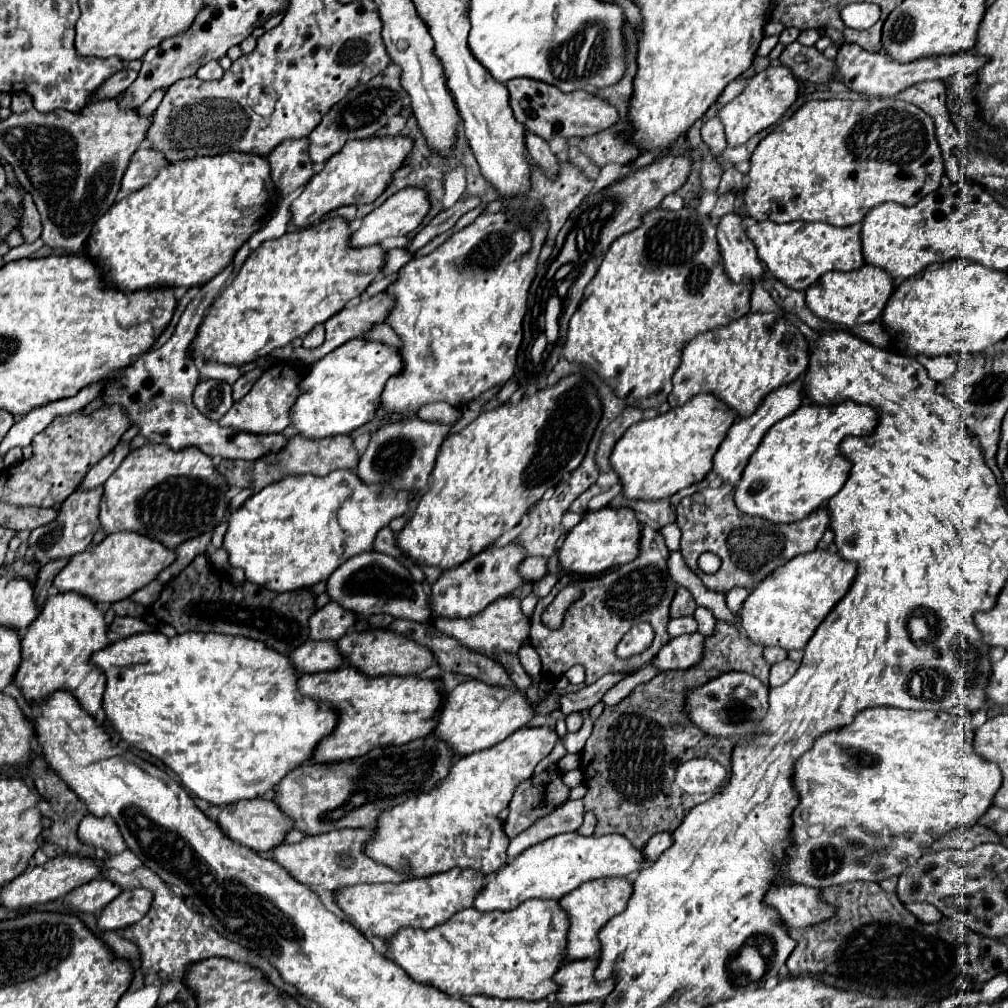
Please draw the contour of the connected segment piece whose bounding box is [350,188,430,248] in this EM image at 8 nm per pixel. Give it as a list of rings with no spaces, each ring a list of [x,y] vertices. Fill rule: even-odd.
[[[404,188],[396,194],[392,194],[384,204],[374,208],[368,216],[364,216],[362,226],[350,234],[350,246],[364,248],[370,244],[378,244],[380,240],[384,240],[388,236],[408,236],[412,230],[416,230],[420,226],[428,208],[430,208],[428,196],[422,188]]]

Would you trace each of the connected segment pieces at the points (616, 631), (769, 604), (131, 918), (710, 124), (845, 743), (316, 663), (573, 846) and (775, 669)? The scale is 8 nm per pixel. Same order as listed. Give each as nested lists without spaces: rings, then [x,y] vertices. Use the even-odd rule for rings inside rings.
[[[648,524],[642,528],[640,548],[646,552],[646,556],[638,556],[630,564],[624,564],[618,570],[618,574],[600,574],[588,580],[584,576],[564,574],[556,582],[552,592],[546,598],[538,600],[536,610],[530,618],[530,644],[534,646],[534,650],[542,660],[542,676],[558,680],[568,668],[580,664],[586,670],[586,684],[592,684],[608,672],[642,668],[646,662],[652,660],[652,656],[660,650],[660,646],[664,646],[670,640],[670,636],[666,634],[666,624],[668,624],[668,608],[676,590],[676,584],[672,582],[670,574],[666,574],[666,560],[670,552],[664,544],[662,534],[658,530],[652,530]],[[566,586],[580,588],[582,598],[570,604],[560,628],[548,628],[542,622],[542,614],[552,604],[556,594]],[[640,622],[648,622],[654,628],[654,642],[642,654],[630,660],[618,660],[614,654],[616,644],[634,624]]]
[[[814,550],[796,556],[752,588],[740,610],[740,626],[754,644],[780,646],[784,650],[804,648],[822,618],[848,592],[854,576],[856,564],[842,560],[838,554]]]
[[[134,888],[134,890],[124,890],[118,894],[98,916],[98,930],[108,932],[108,930],[124,930],[138,922],[150,908],[150,896],[152,892],[144,888]]]
[[[710,118],[704,126],[702,126],[702,140],[708,146],[710,154],[714,158],[720,156],[720,152],[726,148],[726,138],[724,138],[724,126],[720,124],[718,118]]]
[[[876,706],[870,710],[864,710],[862,714],[858,714],[858,718],[854,718],[854,722],[850,722],[850,726],[842,726],[842,730],[830,730],[826,734],[820,734],[812,748],[806,750],[792,768],[792,788],[798,794],[798,804],[792,810],[792,842],[786,848],[786,858],[782,860],[780,866],[780,876],[796,882],[796,884],[804,884],[804,886],[814,886],[814,888],[828,888],[834,884],[844,884],[844,882],[854,882],[854,880],[870,880],[870,882],[880,882],[884,878],[890,876],[898,876],[902,874],[910,864],[914,864],[924,850],[944,832],[952,830],[952,828],[970,828],[970,824],[976,824],[976,820],[988,810],[988,806],[992,804],[994,794],[1000,788],[1002,776],[996,764],[986,762],[982,758],[976,758],[974,750],[972,750],[972,738],[974,738],[976,727],[971,723],[971,717],[968,712],[960,712],[960,714],[948,714],[948,712],[934,712],[934,710],[898,710],[892,706]]]
[[[306,640],[302,646],[298,646],[298,650],[292,650],[288,658],[298,674],[336,670],[344,662],[336,650],[336,642],[314,640]]]
[[[566,832],[552,836],[540,844],[526,848],[518,858],[504,864],[484,888],[476,894],[474,908],[478,912],[490,910],[514,910],[526,900],[560,900],[570,894],[578,886],[596,878],[614,878],[626,876],[634,870],[640,870],[644,864],[642,852],[636,850],[624,836],[608,834],[608,836],[580,836],[576,832]]]
[[[788,658],[774,664],[770,668],[770,686],[774,688],[774,686],[782,686],[784,682],[788,682],[794,676],[794,672],[798,670],[798,666],[800,666],[800,662],[794,662],[794,660],[788,660]]]

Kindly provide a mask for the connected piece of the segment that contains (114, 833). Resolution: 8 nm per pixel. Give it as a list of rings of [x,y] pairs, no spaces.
[[[88,814],[78,828],[78,838],[84,844],[90,844],[94,848],[102,848],[108,856],[112,854],[120,854],[122,850],[126,850],[126,842],[116,826],[116,822],[106,816],[106,818],[96,818],[92,814]]]

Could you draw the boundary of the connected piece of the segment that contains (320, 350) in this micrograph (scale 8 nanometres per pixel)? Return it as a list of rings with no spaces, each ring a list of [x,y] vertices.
[[[382,292],[382,294],[372,296],[366,302],[360,302],[354,308],[342,308],[338,314],[334,314],[330,320],[324,322],[326,340],[322,346],[318,346],[314,350],[306,350],[306,348],[294,350],[292,346],[288,346],[274,354],[284,360],[300,358],[300,360],[306,360],[308,364],[312,364],[314,360],[320,360],[334,348],[342,346],[344,342],[348,342],[352,338],[360,338],[366,330],[370,330],[372,324],[384,322],[390,306],[392,306],[392,298],[386,292]]]

